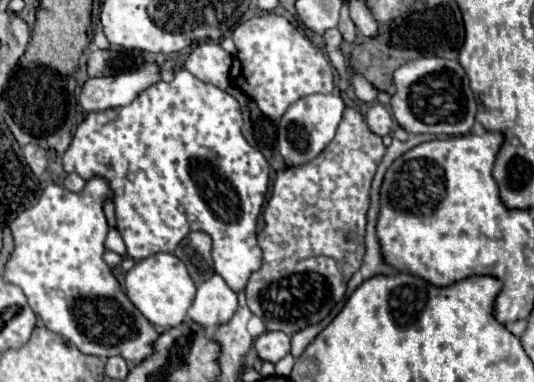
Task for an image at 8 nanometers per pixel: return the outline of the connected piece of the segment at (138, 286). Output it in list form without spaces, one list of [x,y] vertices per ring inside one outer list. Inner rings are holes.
[[[158,252],[144,260],[138,260],[130,272],[126,272],[124,290],[130,302],[158,328],[168,330],[186,320],[186,312],[194,300],[196,286],[186,270],[186,266],[168,252]]]

